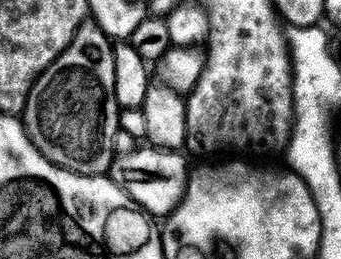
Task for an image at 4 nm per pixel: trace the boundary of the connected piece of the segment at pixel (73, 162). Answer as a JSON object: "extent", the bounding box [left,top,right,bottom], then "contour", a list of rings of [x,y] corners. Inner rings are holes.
{"extent":[21,23,121,177],"contour":[[[88,23],[79,29],[73,43],[52,65],[40,75],[21,114],[27,136],[57,167],[68,169],[82,177],[106,177],[111,171],[111,161],[102,161],[103,149],[110,150],[121,132],[121,110],[117,103],[116,46],[98,25]]]}

